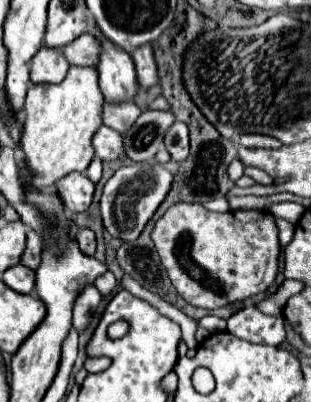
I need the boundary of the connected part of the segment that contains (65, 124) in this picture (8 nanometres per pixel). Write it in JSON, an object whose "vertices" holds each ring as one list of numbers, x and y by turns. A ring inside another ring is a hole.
{"vertices":[[69,68,69,76,61,84,35,84,27,92,25,100,25,120,23,120,23,134,21,134,21,150,23,150,23,164,29,170,31,180,29,184,37,190,53,186,59,178,71,172,85,172,93,160,93,146,91,138,93,132,101,126,101,104,103,96,97,84,97,70,95,68]]}

